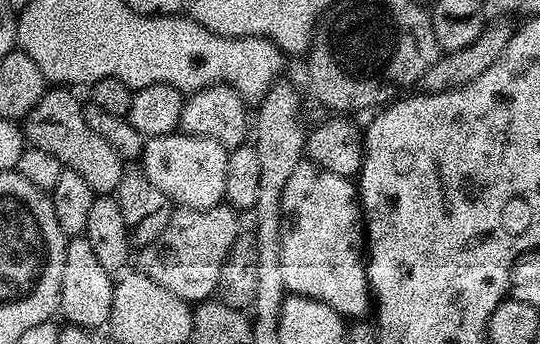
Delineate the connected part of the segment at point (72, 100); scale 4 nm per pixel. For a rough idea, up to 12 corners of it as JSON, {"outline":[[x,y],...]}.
{"outline":[[51,87],[21,128],[32,149],[114,194],[122,157],[67,87]]}

